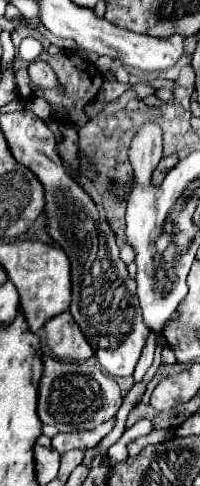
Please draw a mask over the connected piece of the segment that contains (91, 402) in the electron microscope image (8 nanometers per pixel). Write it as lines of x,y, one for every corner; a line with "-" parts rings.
49,355
43,357
43,377
39,381
37,413
41,423
57,427
59,433
89,431
103,421
115,417
123,403
121,389
113,377
109,377
97,363
61,363

